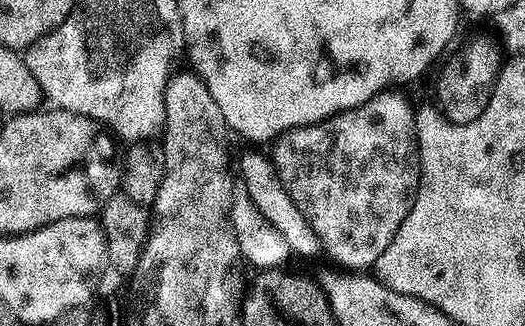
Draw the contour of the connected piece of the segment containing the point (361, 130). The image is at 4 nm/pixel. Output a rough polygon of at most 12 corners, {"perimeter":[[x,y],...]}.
{"perimeter":[[397,92],[272,145],[324,253],[369,270],[419,190]]}

